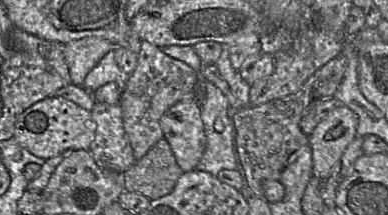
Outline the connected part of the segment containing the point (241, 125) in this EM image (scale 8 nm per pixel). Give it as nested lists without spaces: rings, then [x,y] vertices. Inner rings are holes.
[[[341,53],[319,68],[296,93],[259,106],[242,108],[234,114],[238,168],[245,178],[245,194],[248,197],[254,194],[263,198],[263,182],[279,181],[289,157],[309,145],[308,135],[300,128],[300,120],[313,102],[334,96],[346,68],[347,60]]]

